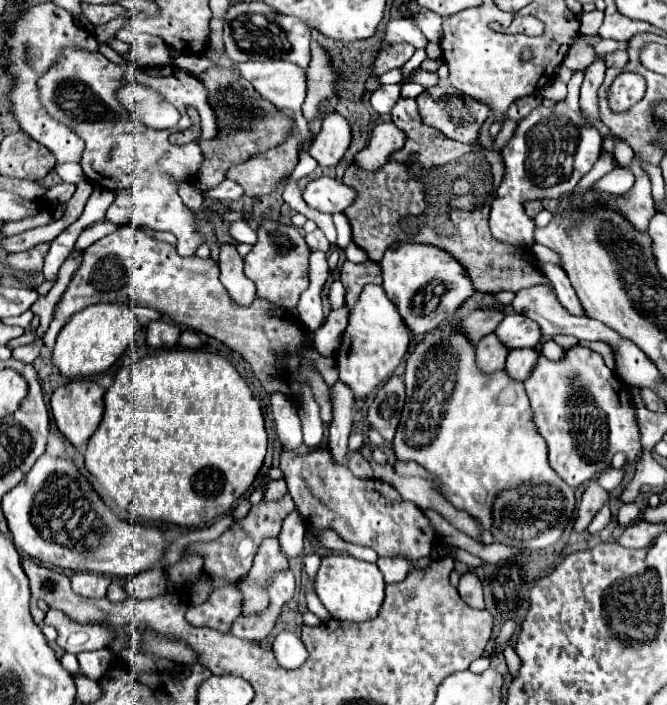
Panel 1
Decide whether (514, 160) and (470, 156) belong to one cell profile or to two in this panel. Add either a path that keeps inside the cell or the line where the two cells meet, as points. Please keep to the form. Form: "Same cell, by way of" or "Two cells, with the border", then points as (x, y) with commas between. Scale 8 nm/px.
Two cells, with the border (495, 198), (496, 191), (504, 176), (505, 165), (502, 153), (504, 147), (509, 145), (510, 139), (514, 136), (520, 121)

